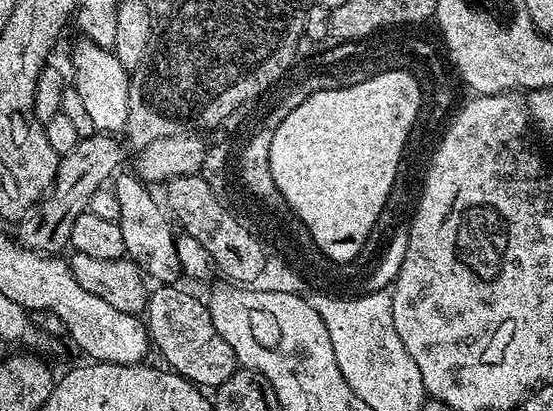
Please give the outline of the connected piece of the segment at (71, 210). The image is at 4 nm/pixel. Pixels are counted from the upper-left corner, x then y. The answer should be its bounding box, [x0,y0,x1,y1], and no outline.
[17,132,123,255]

